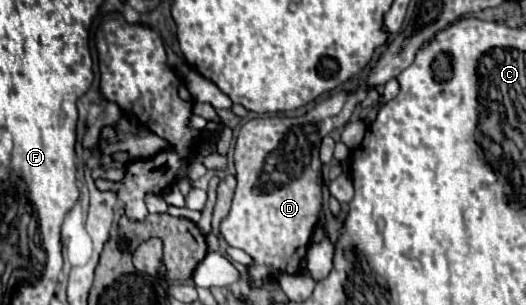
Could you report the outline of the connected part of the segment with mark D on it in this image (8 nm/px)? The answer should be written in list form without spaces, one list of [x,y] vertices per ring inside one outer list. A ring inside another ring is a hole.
[[[357,91],[355,95],[337,93],[317,103],[309,113],[301,117],[257,117],[249,119],[241,127],[235,145],[237,189],[231,211],[227,219],[223,219],[221,223],[221,237],[231,247],[239,247],[253,257],[255,267],[249,269],[253,285],[259,287],[261,279],[265,279],[271,271],[287,271],[287,273],[299,271],[299,261],[305,257],[309,249],[309,239],[321,213],[321,161],[319,161],[321,139],[329,135],[333,129],[345,125],[355,105],[359,105],[363,99],[365,91]]]

